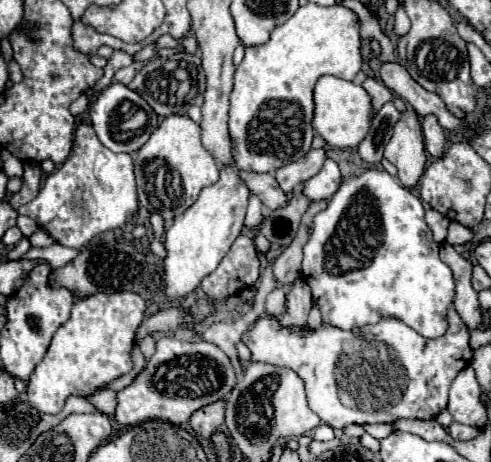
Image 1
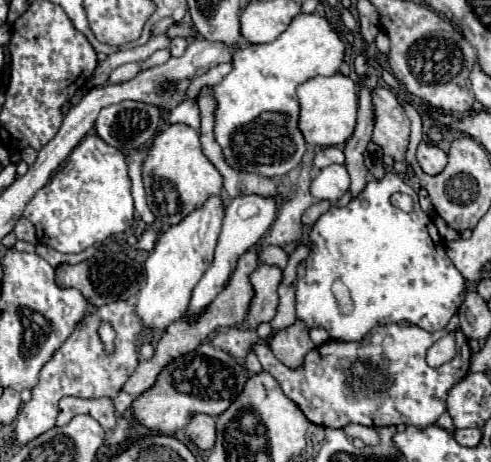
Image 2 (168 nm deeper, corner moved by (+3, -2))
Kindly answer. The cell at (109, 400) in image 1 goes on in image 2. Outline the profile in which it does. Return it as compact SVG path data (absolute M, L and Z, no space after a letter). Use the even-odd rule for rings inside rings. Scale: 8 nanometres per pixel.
M121 392L121 394L113 400L113 406L115 406L117 418L121 418L121 416L123 416L123 412L131 406L131 402L133 402L133 398L131 398L127 392Z

